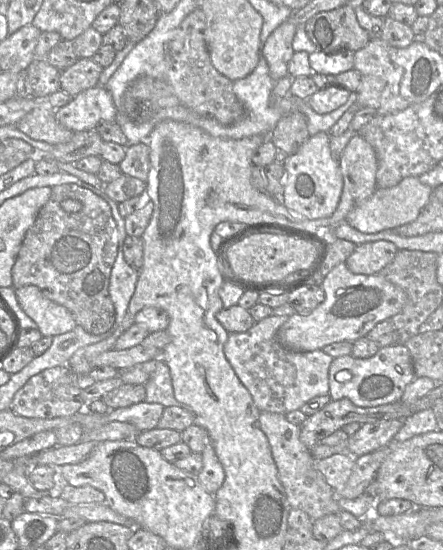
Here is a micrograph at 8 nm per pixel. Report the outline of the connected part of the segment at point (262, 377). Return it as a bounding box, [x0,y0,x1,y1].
[224,316,334,415]

